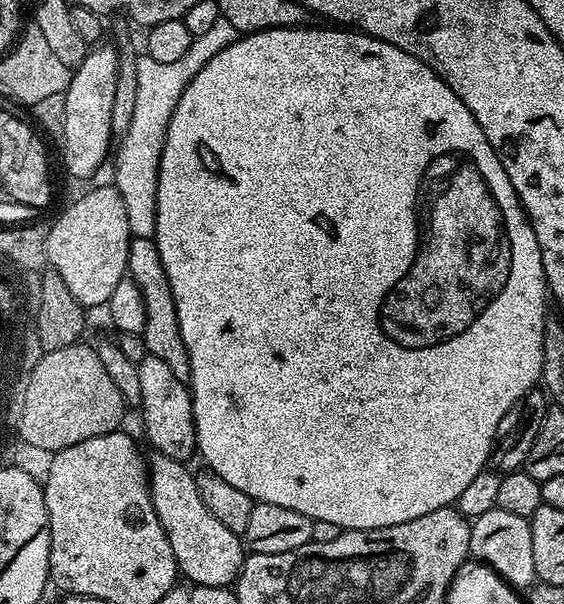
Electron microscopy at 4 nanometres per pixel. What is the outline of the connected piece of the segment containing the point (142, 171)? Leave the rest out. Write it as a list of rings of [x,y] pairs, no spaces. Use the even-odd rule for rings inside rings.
[[[225,18],[218,19],[214,28],[202,32],[202,36],[192,39],[189,50],[171,64],[161,64],[147,56],[136,59],[138,68],[138,97],[134,104],[134,116],[130,119],[130,128],[122,136],[124,147],[120,150],[120,163],[116,166],[116,191],[122,196],[122,204],[126,204],[126,220],[130,224],[133,238],[155,238],[156,221],[158,220],[158,172],[160,157],[166,140],[166,132],[170,124],[170,116],[174,116],[174,108],[186,92],[190,80],[222,52],[230,44],[236,42],[238,35],[234,24]]]

